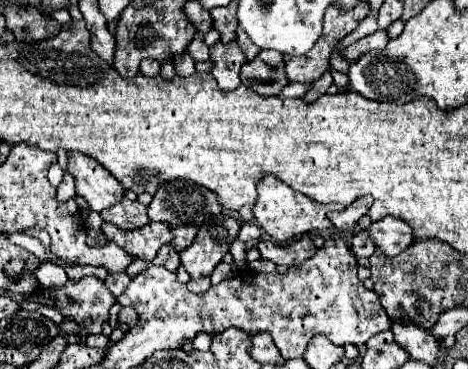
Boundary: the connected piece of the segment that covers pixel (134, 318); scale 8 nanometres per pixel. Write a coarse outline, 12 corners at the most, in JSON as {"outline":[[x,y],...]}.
{"outline":[[132,306],[120,310],[120,324],[136,326],[138,314]]}

